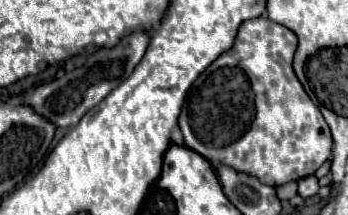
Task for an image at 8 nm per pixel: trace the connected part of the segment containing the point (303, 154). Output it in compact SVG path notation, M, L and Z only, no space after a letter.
M264 16L246 20L234 46L214 60L188 92L178 120L186 146L206 160L248 172L266 186L312 176L330 160L330 128L292 70L296 44L290 30Z

